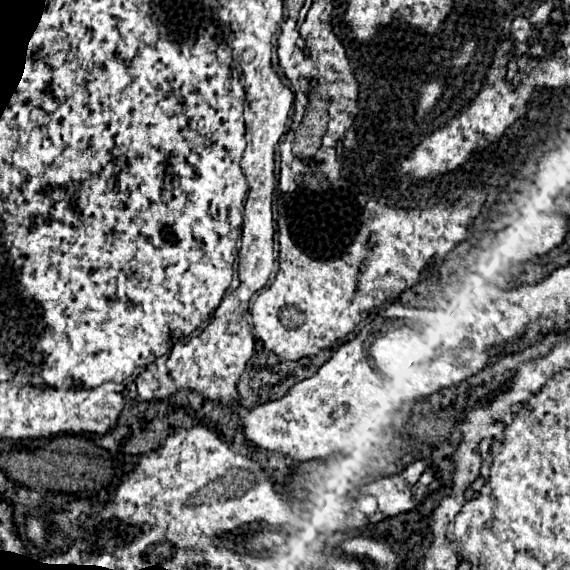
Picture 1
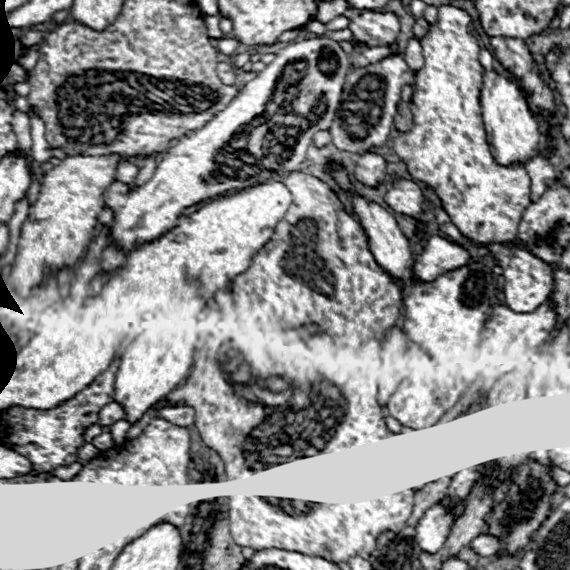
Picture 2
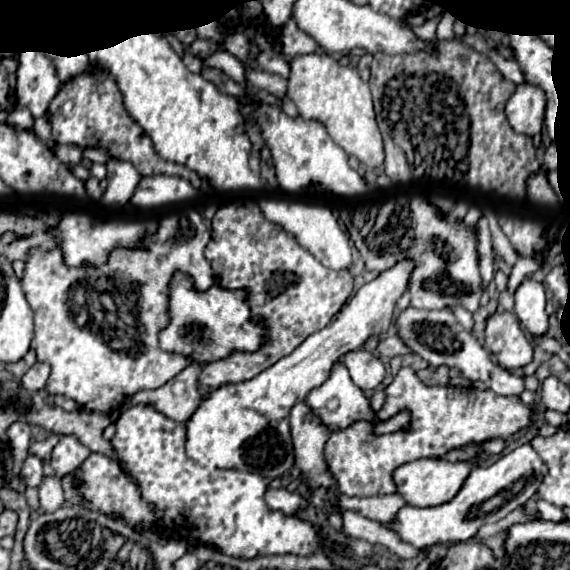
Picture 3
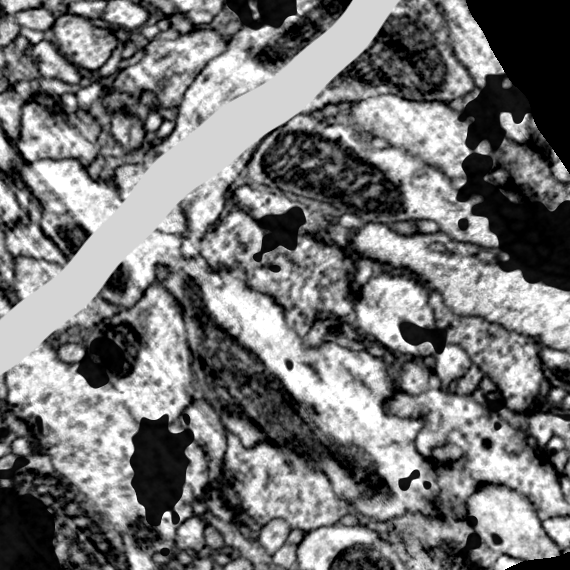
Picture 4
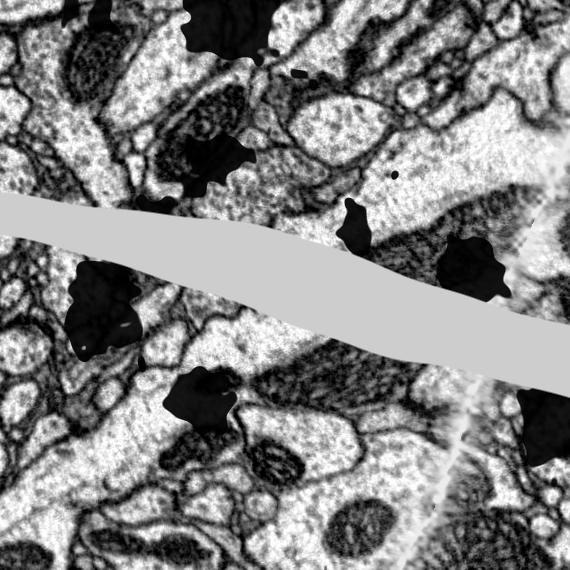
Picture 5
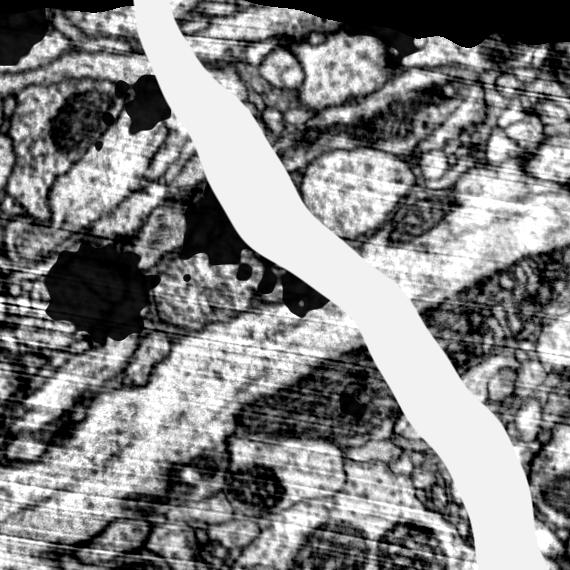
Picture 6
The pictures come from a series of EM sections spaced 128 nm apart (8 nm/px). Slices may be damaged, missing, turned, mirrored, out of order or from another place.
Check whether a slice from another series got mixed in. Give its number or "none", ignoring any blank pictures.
1

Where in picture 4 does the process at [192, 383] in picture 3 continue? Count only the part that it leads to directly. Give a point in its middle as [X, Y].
[201, 423]

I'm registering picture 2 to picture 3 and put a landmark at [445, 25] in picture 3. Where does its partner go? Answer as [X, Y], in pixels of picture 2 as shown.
[19, 77]

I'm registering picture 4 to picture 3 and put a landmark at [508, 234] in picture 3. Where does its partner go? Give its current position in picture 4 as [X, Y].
[172, 14]

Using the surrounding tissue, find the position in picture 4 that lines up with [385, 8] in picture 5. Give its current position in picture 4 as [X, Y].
[532, 308]

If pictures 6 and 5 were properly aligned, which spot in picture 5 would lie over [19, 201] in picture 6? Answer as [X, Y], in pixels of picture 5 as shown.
[44, 133]

